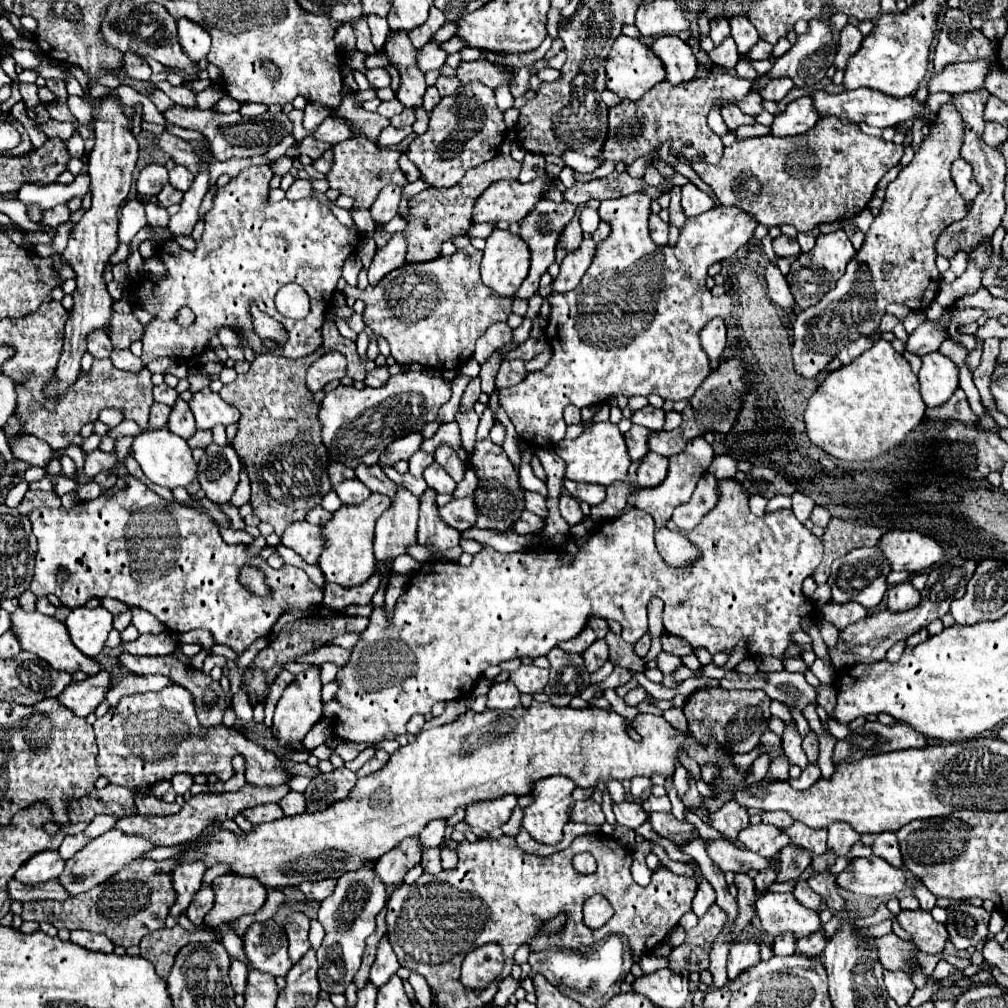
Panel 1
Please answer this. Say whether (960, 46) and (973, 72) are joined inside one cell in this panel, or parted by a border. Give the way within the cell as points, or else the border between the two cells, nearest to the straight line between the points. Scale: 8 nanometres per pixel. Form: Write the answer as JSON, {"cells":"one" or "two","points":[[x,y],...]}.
{"cells":"two","points":[[935,72],[940,73],[943,70],[943,67],[946,67],[947,65],[953,63],[973,62],[978,60],[992,60],[996,62]]}

